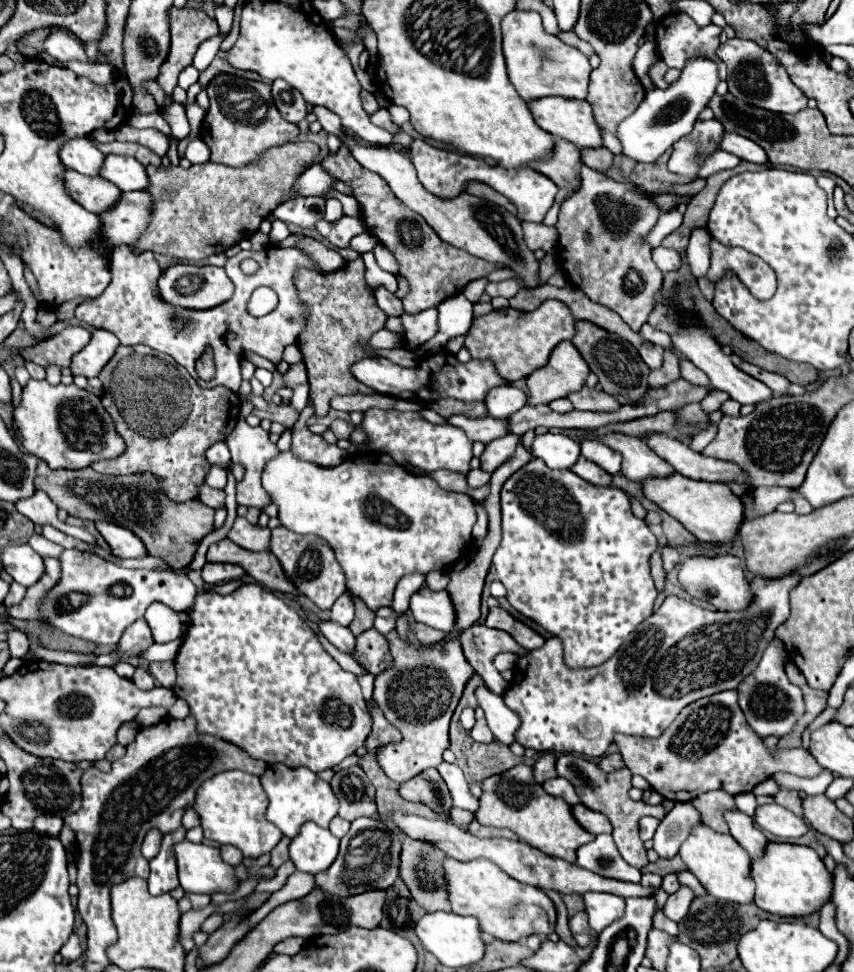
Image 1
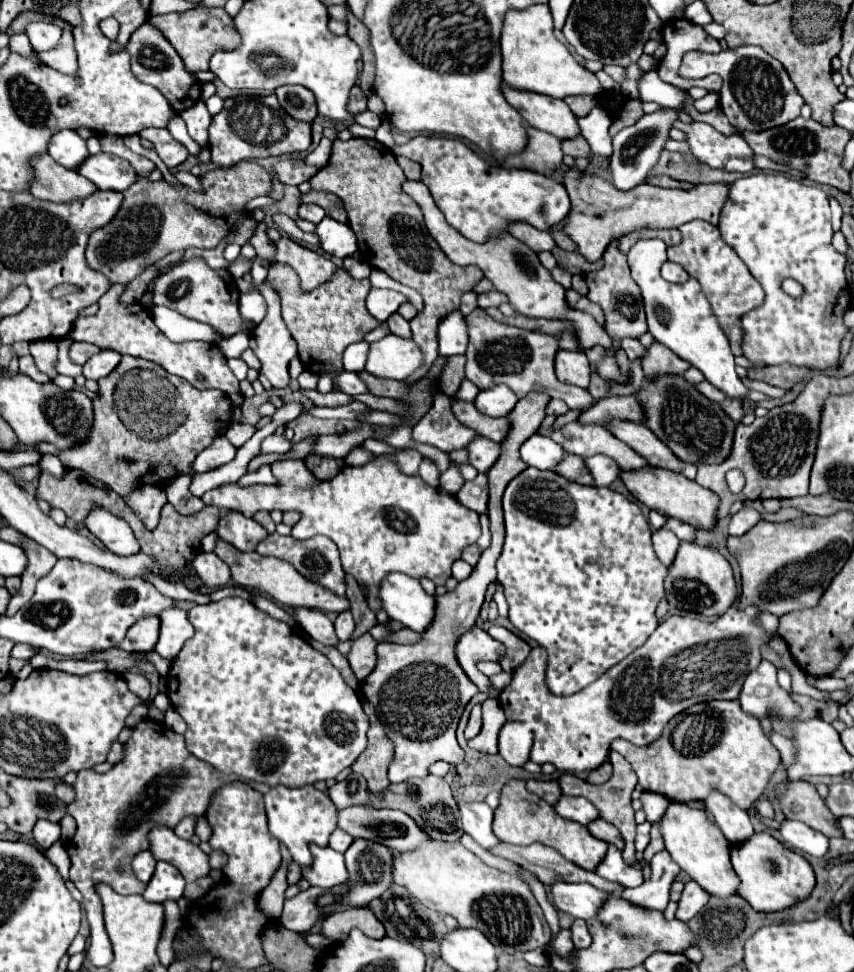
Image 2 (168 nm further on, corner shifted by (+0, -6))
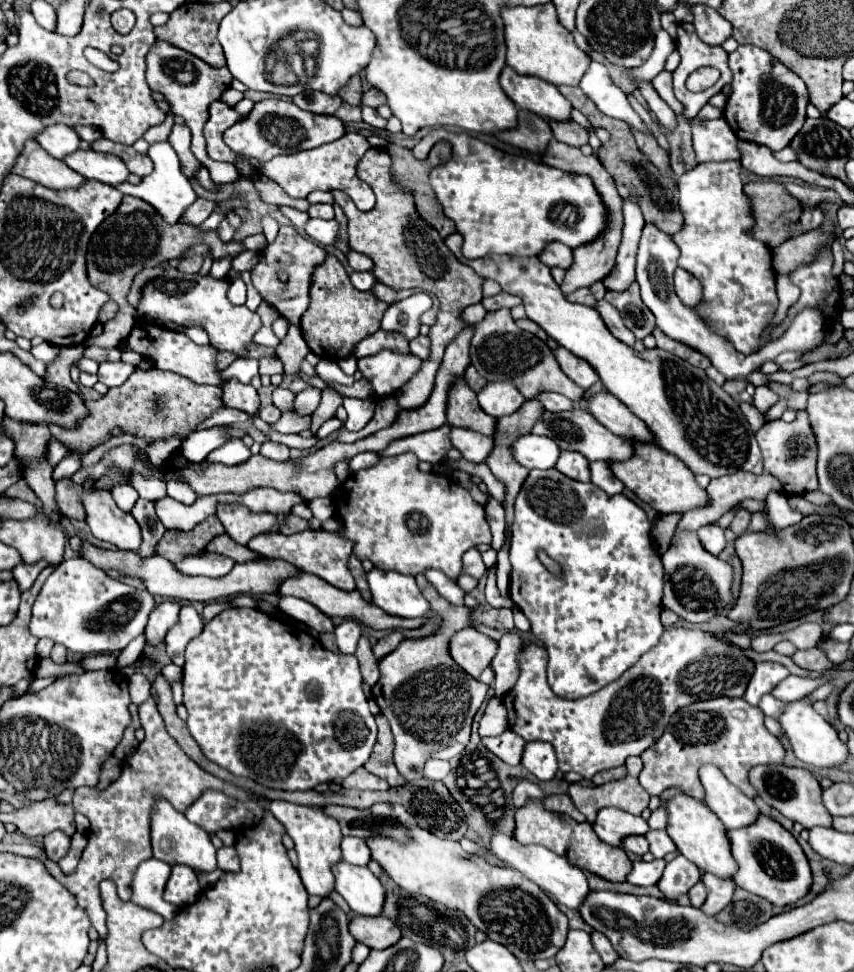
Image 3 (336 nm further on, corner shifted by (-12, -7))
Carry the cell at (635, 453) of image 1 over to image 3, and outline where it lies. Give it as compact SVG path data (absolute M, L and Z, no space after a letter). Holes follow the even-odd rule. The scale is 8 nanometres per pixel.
M573 408L569 412L559 412L559 414L545 412L543 418L533 426L531 432L553 438L561 450L581 452L589 462L595 462L595 460L609 460L609 462L629 460L635 454L635 448L629 440L609 432L605 426L601 426L599 420L595 420L593 416L589 416L589 412L583 412L579 408Z

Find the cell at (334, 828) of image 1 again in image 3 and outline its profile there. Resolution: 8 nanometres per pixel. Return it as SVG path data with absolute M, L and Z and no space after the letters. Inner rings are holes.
M353 836L343 838L341 850L343 850L343 858L345 858L349 864L367 866L367 862L371 860L371 852L369 852L369 846L365 844L365 840L357 840L357 838L353 838Z

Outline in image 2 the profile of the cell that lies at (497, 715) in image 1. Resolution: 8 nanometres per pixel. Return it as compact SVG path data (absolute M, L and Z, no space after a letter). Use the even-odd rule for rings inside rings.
M505 723L499 735L499 755L513 767L525 767L533 745L533 731L527 723Z

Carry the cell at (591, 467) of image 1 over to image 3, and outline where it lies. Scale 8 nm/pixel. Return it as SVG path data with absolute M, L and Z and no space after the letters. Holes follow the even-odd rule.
M561 452L559 460L557 460L557 470L563 472L565 476L579 480L579 482L591 482L591 472L589 472L589 462L585 460L585 456L577 454L577 452Z

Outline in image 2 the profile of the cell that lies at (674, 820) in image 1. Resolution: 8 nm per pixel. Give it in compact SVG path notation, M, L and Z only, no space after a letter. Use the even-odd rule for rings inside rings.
M667 851L657 853L649 865L651 865L651 879L635 889L625 889L621 893L621 897L631 903L637 903L641 907L647 907L647 909L665 911L665 907L669 903L671 883L675 881L675 877L679 875L681 869Z

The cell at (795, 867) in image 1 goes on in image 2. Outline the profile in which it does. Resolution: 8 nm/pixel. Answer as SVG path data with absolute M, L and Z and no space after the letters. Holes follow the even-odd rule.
M753 833L745 843L731 847L731 863L741 879L737 895L741 895L755 911L783 911L805 899L815 887L815 873L807 859L785 847L769 833Z

